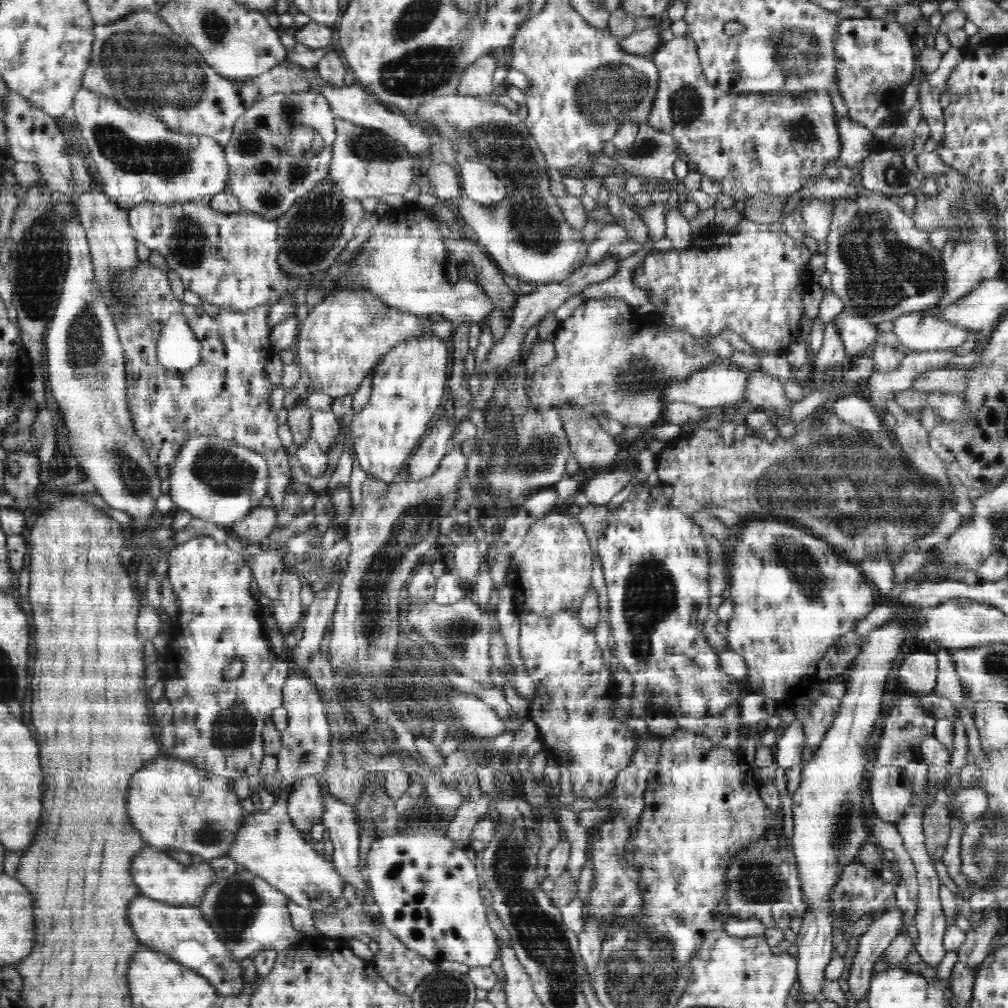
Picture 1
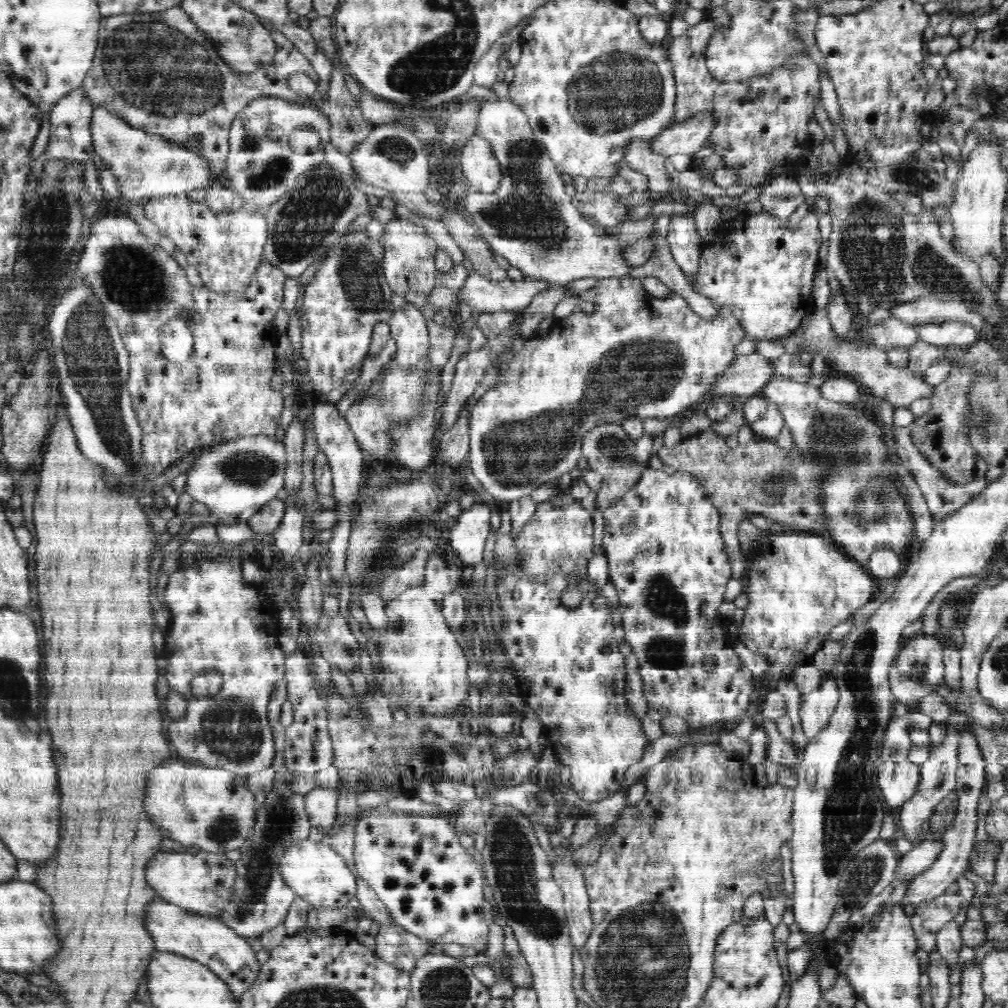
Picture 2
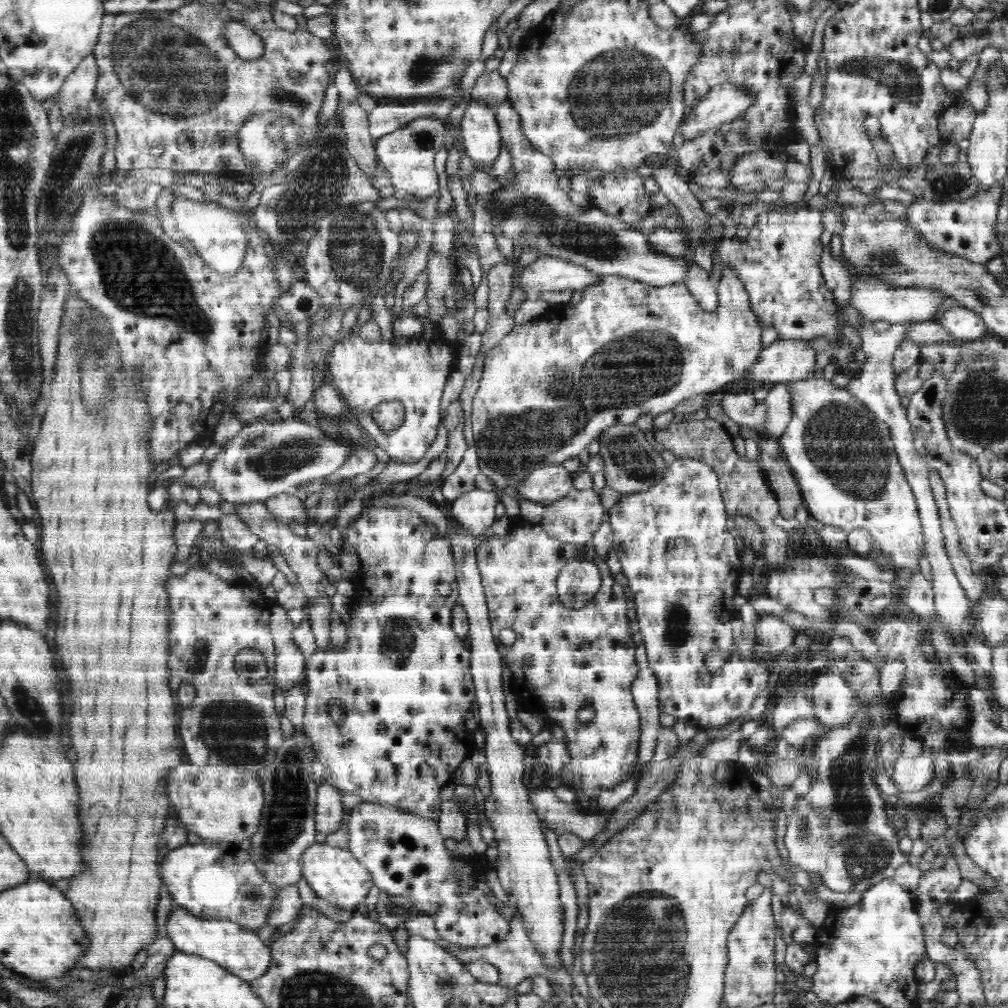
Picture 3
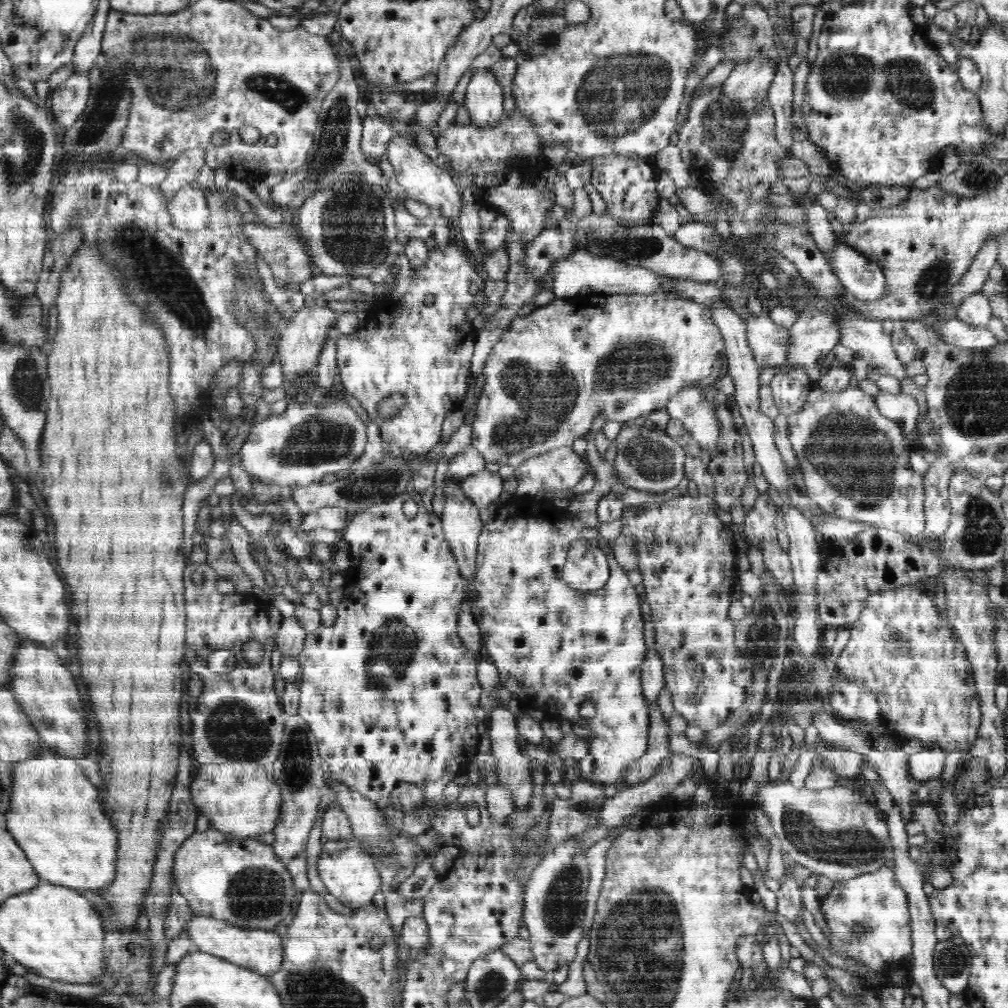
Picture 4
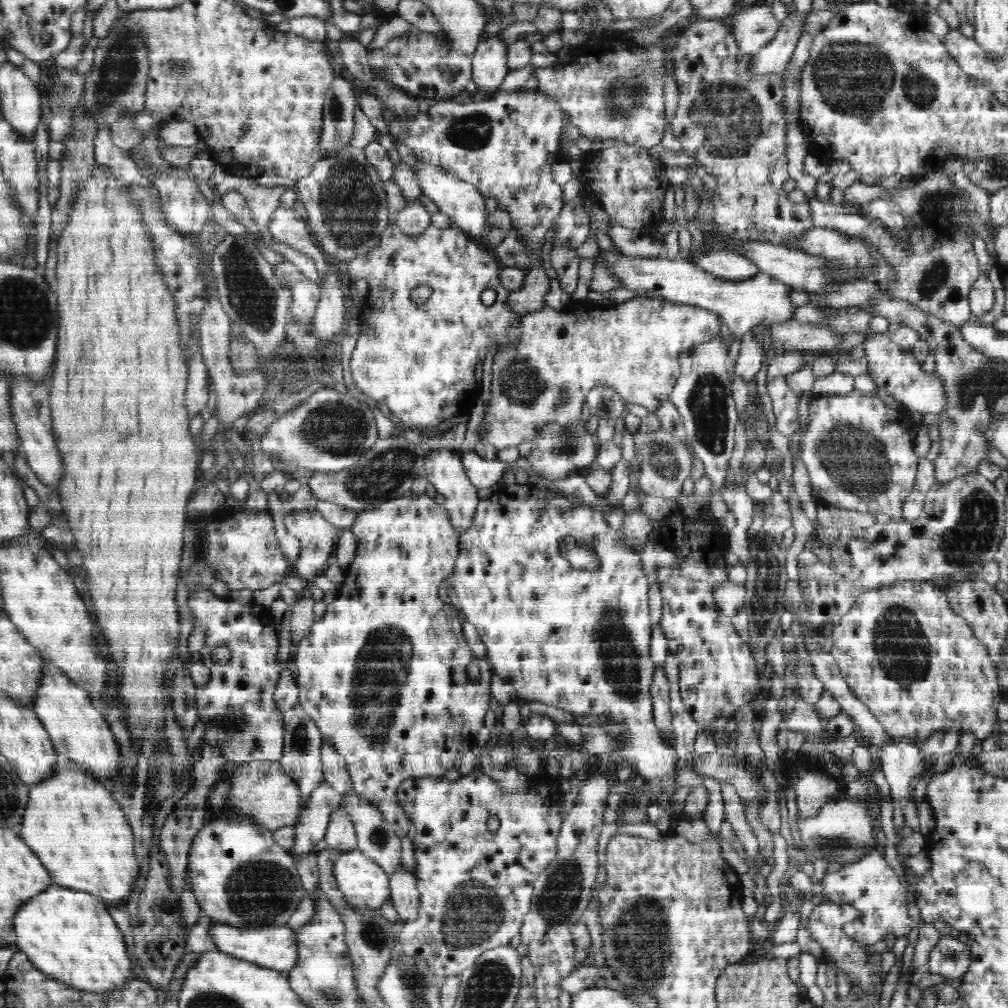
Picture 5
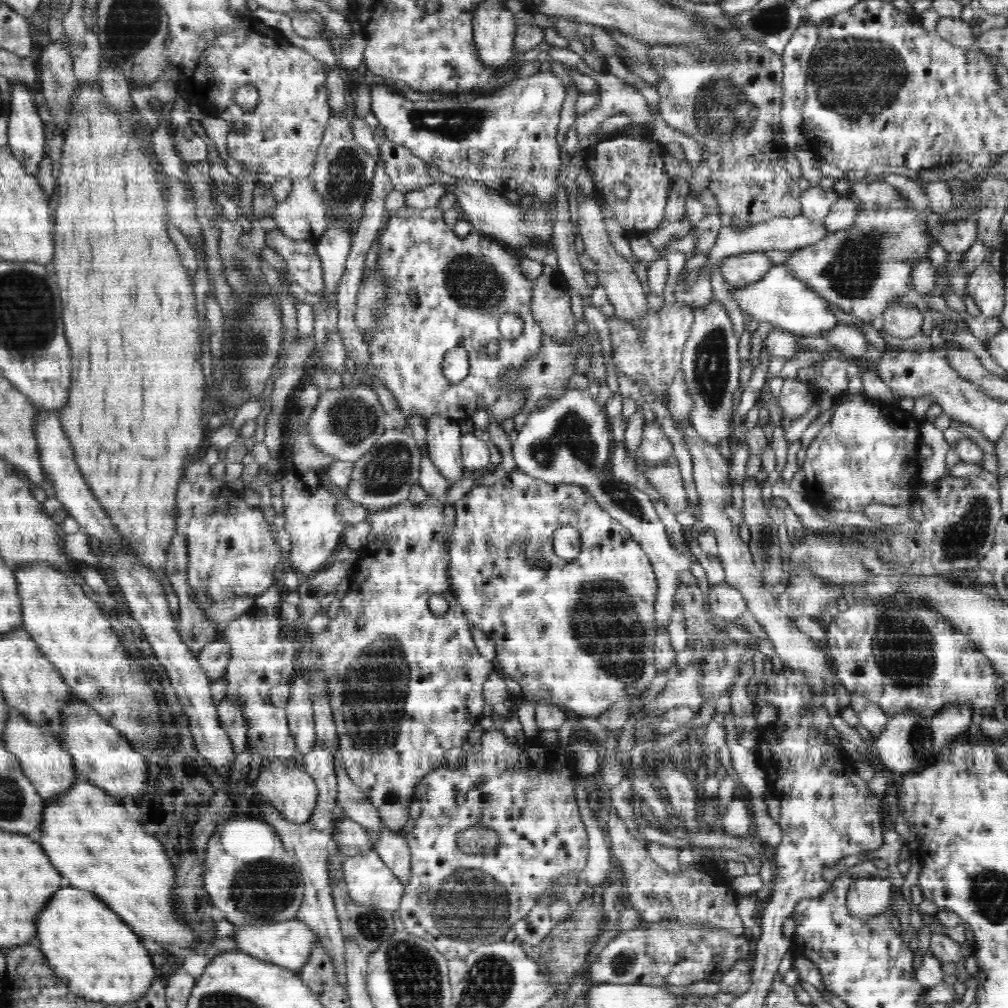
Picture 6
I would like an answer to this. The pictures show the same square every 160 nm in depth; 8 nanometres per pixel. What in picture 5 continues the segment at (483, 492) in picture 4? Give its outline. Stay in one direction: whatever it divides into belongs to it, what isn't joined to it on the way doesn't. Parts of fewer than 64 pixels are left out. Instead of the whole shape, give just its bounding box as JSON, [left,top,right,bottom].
[461,450,508,488]

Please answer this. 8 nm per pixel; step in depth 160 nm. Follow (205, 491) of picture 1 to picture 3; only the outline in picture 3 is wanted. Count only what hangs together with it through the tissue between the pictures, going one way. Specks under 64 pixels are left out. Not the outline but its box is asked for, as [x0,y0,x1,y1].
[206,418,350,510]

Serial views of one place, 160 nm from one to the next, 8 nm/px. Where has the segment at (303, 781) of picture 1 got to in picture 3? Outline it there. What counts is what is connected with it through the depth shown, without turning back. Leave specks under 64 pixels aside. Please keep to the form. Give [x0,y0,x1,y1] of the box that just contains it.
[315,782,344,834]

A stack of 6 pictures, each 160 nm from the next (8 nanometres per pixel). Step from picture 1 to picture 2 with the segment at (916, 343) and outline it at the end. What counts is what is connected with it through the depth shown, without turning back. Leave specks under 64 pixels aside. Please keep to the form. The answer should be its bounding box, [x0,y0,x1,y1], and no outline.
[916,321,979,346]

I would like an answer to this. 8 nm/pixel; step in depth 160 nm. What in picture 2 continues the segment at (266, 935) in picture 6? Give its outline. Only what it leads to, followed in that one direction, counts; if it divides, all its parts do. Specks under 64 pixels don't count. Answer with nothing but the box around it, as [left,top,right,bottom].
[146,899,261,1000]

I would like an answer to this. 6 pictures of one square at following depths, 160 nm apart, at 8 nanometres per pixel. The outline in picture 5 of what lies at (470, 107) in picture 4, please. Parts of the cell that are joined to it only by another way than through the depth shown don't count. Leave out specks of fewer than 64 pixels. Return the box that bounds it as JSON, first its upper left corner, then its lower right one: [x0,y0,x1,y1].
[471,33,510,96]

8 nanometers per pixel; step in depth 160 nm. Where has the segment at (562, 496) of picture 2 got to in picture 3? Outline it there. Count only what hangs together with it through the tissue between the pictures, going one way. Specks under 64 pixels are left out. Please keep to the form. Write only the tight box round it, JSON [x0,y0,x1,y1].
[539,488,606,547]

